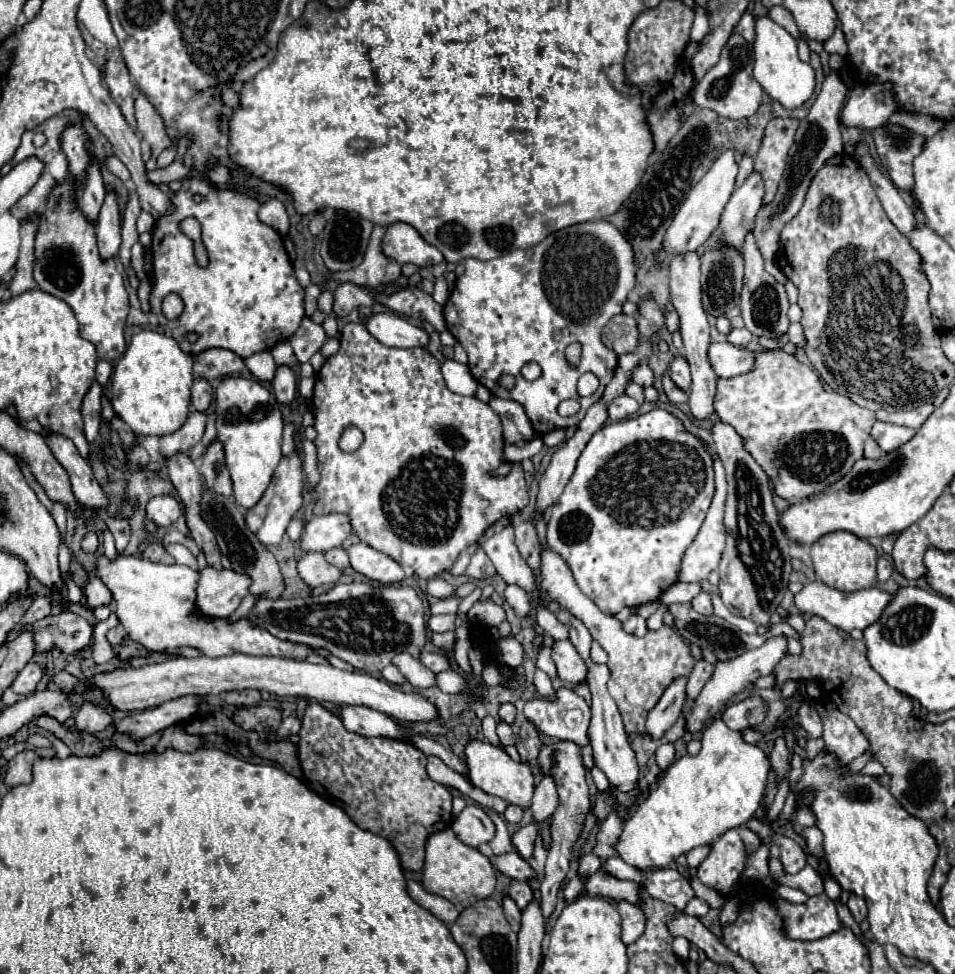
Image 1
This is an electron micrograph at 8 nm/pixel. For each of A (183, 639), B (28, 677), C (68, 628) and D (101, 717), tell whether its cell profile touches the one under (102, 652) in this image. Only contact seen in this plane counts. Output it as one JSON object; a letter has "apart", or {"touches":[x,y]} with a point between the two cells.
{"A":{"touches":[116,616]},"B":"apart","C":{"touches":[92,635]},"D":"apart"}

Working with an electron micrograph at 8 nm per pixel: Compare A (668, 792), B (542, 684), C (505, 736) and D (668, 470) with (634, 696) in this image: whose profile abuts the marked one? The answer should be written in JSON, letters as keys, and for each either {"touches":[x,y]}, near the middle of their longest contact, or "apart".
{"A":"apart","B":"apart","C":"apart","D":{"touches":[576,583]}}

